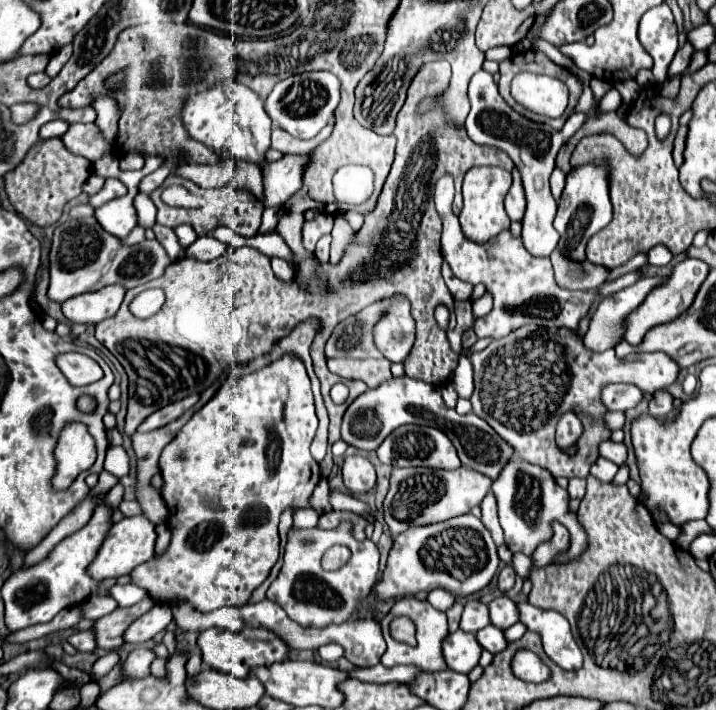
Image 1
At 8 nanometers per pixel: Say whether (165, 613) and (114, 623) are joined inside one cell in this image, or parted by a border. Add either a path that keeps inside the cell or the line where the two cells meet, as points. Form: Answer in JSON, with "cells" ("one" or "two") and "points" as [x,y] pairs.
{"cells":"two","points":[[124,644],[122,637],[124,631],[136,619],[150,611],[156,603]]}

